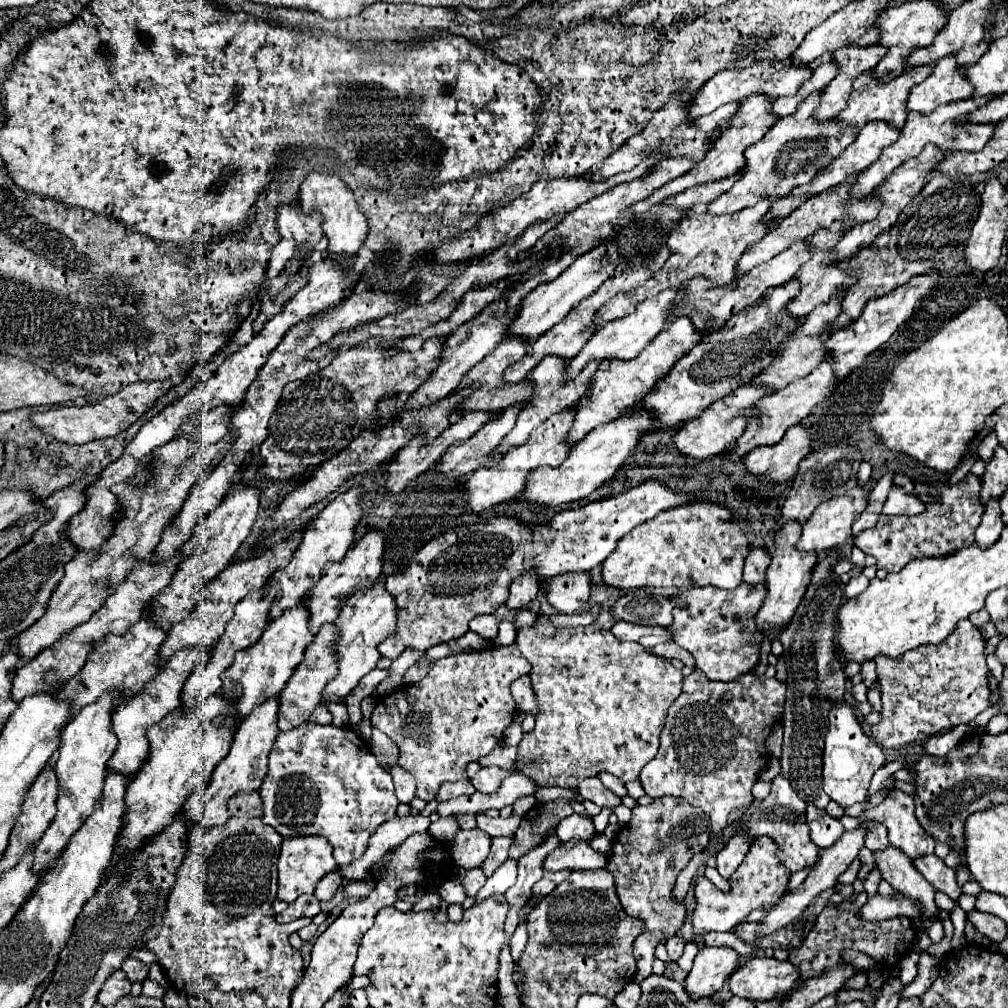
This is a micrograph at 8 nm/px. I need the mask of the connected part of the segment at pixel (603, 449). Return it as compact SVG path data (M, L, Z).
M631 411L629 415L615 419L611 425L601 425L599 429L593 429L583 441L571 447L567 459L559 467L533 469L527 475L521 499L535 507L559 507L565 503L585 499L589 493L593 493L597 487L601 487L607 479L611 479L619 471L623 459L627 459L631 451L637 447L639 437L651 427L651 421L653 417L647 411Z

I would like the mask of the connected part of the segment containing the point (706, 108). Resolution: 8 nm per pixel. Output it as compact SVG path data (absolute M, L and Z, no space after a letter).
M787 59L781 61L781 67L777 69L771 61L757 61L751 69L727 69L717 73L715 77L711 77L703 89L695 95L691 107L689 107L689 121L699 119L701 115L707 115L711 111L715 111L717 107L725 105L725 103L741 103L745 101L749 95L755 93L763 93L763 95L771 95L771 97L781 97L781 95L795 95L795 91L809 79L811 69L787 69Z

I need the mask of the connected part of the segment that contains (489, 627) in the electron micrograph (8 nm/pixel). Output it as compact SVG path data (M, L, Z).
M483 615L483 617L475 617L469 625L469 629L477 635L481 635L483 639L495 639L497 631L499 631L499 621L493 615Z

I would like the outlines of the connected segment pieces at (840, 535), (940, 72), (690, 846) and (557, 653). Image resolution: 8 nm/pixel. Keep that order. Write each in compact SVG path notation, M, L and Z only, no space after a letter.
M857 487L841 497L833 497L829 501L821 503L815 509L815 513L807 519L807 523L803 523L803 533L795 547L799 551L813 551L819 557L825 557L825 553L829 549L835 549L835 547L841 547L843 543L847 543L851 537L851 525L853 525L855 517L859 517L859 513L863 513L863 509L867 507L867 497L869 497L869 491L865 487L861 487L861 489Z
M945 57L943 61L939 61L939 65L933 67L931 75L923 83L917 83L911 89L911 93L907 97L907 111L917 111L921 115L929 115L939 105L947 105L953 101L969 99L969 97L971 97L971 85L967 85L967 79L963 77L963 69L955 69L955 57Z
M661 797L651 805L637 805L631 813L631 821L619 829L611 843L605 869L613 873L615 891L623 911L641 919L645 923L645 931L663 933L663 941L659 941L655 951L655 957L667 964L663 975L683 982L688 973L669 958L664 946L669 937L677 935L687 915L685 903L673 897L673 889L677 875L689 865L693 855L701 853L709 845L709 835L699 835L701 825L697 825L697 809L679 797Z
M539 615L531 627L517 629L517 647L533 665L529 677L539 701L537 723L529 737L521 739L513 769L479 769L475 775L475 789L481 793L493 793L513 771L531 779L535 787L561 787L573 791L577 791L585 777L597 777L603 771L619 777L623 783L637 781L641 769L659 749L659 733L663 729L667 709L681 693L681 671L675 669L671 661L647 651L643 645L617 641L611 631L605 631L599 625L555 627L547 615Z

